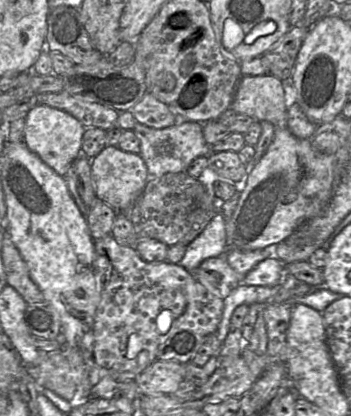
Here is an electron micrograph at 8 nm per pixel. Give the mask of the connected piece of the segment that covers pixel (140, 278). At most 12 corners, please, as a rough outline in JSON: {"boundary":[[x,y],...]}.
{"boundary":[[94,240],[89,398],[157,361],[196,278]]}

